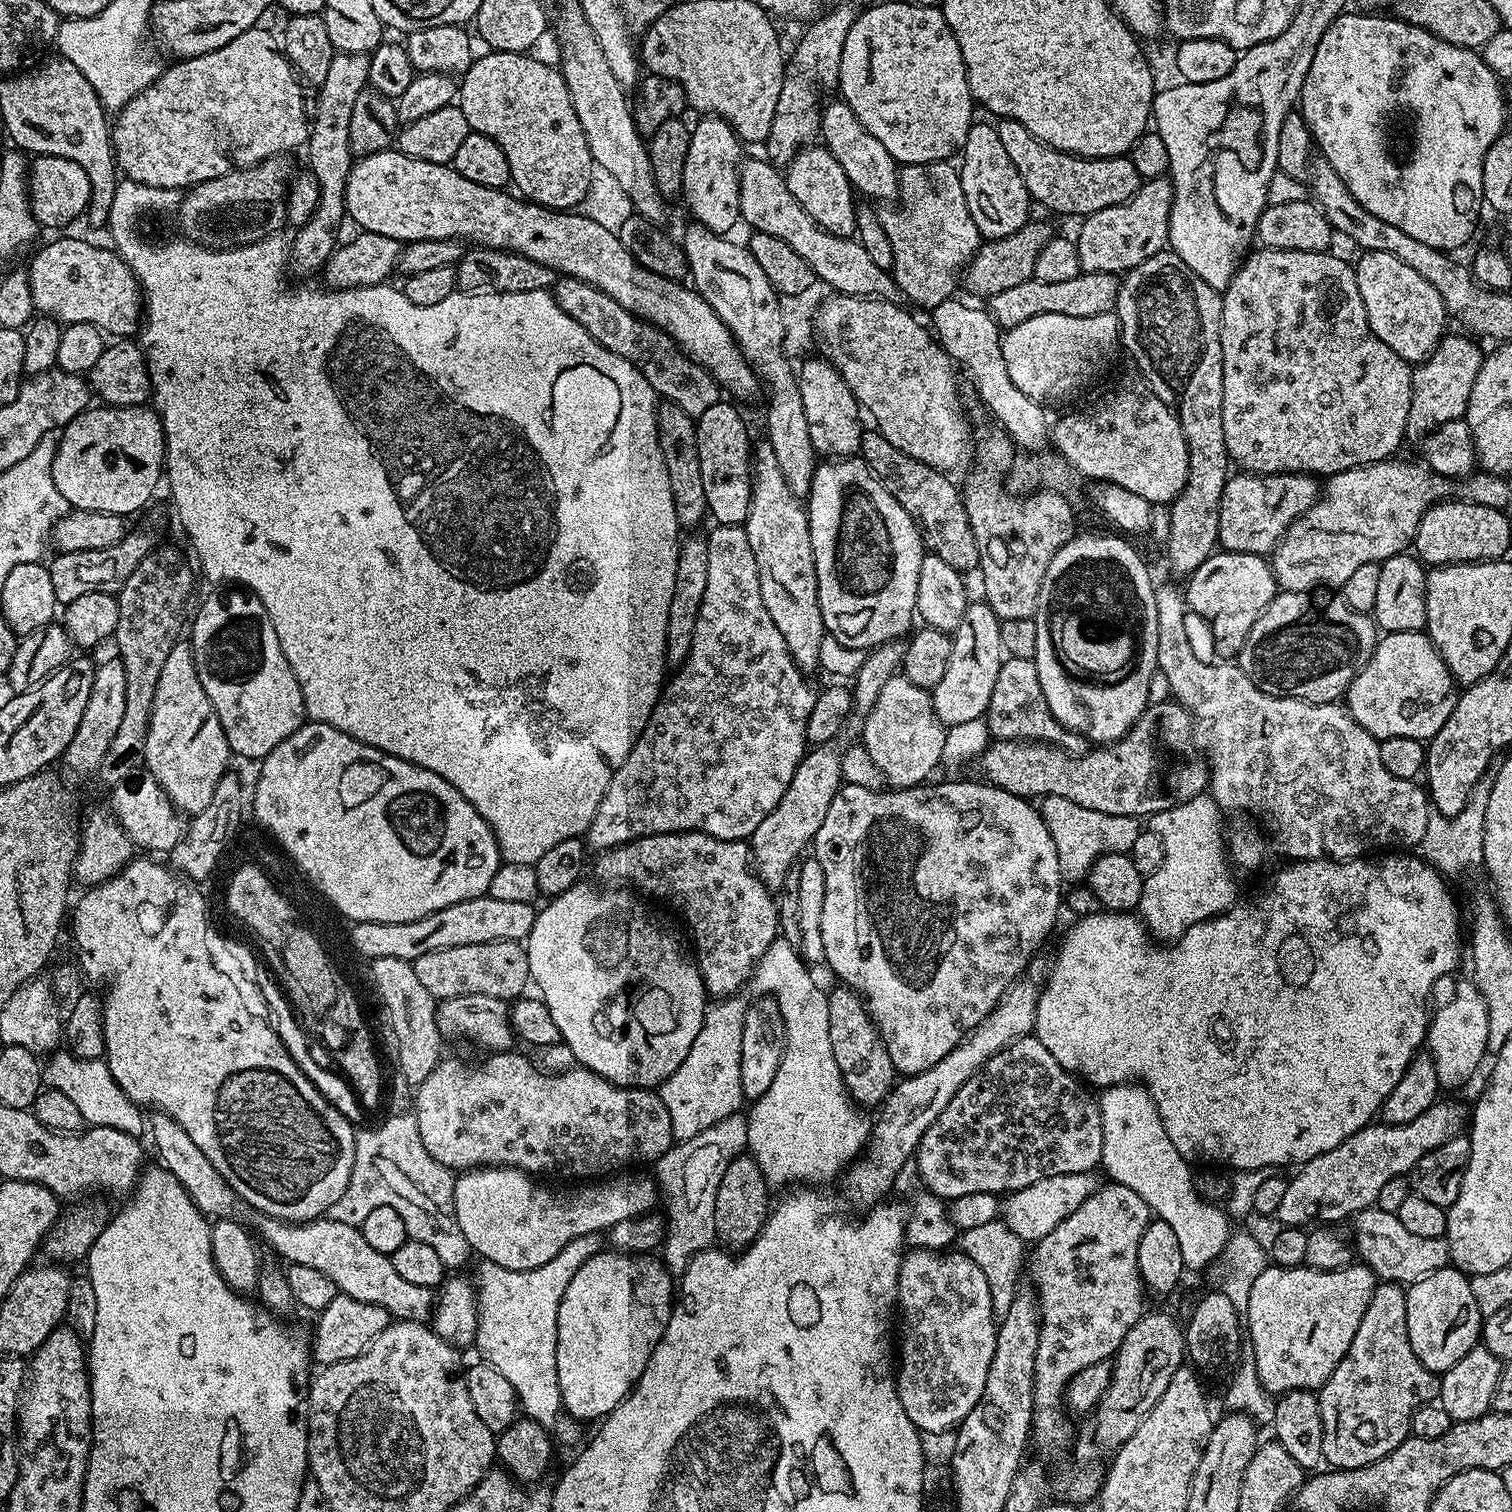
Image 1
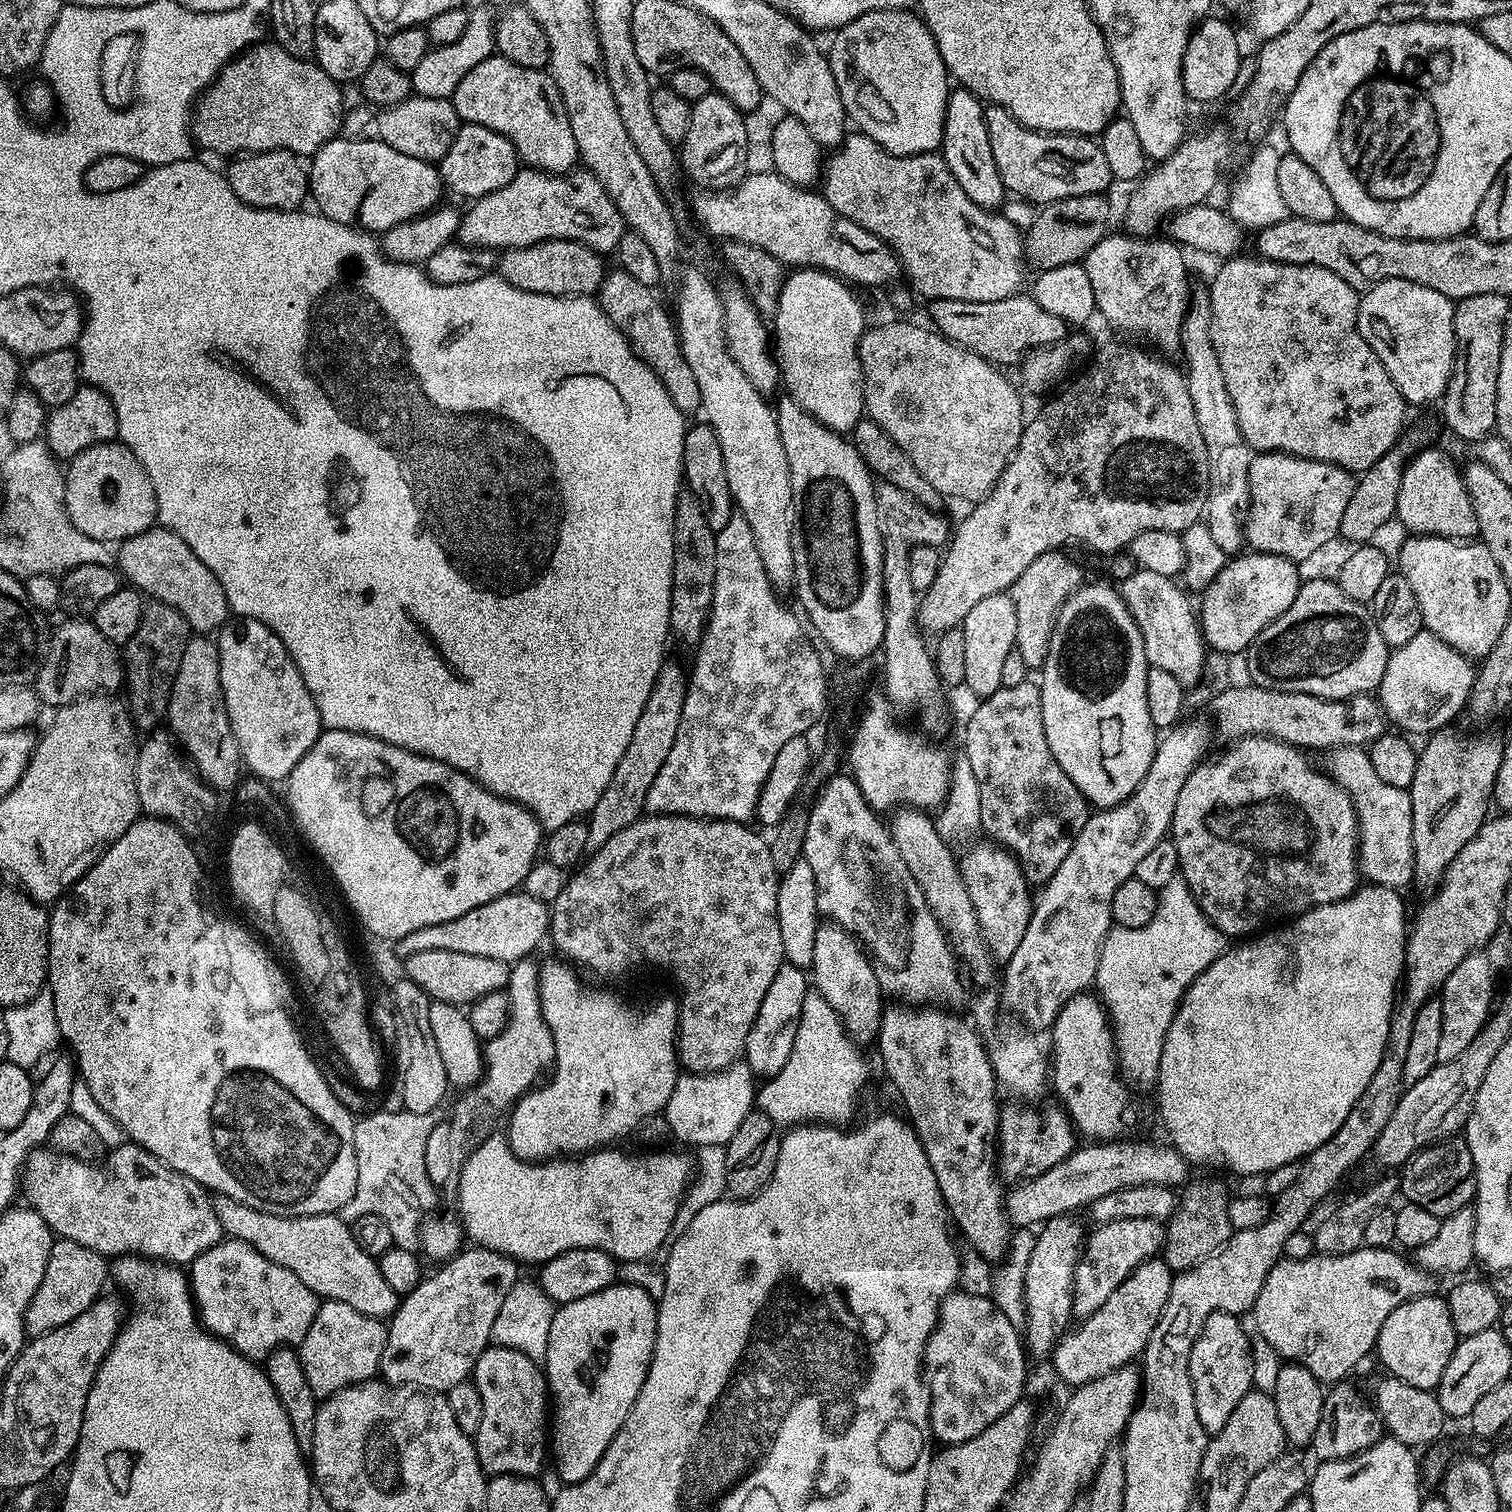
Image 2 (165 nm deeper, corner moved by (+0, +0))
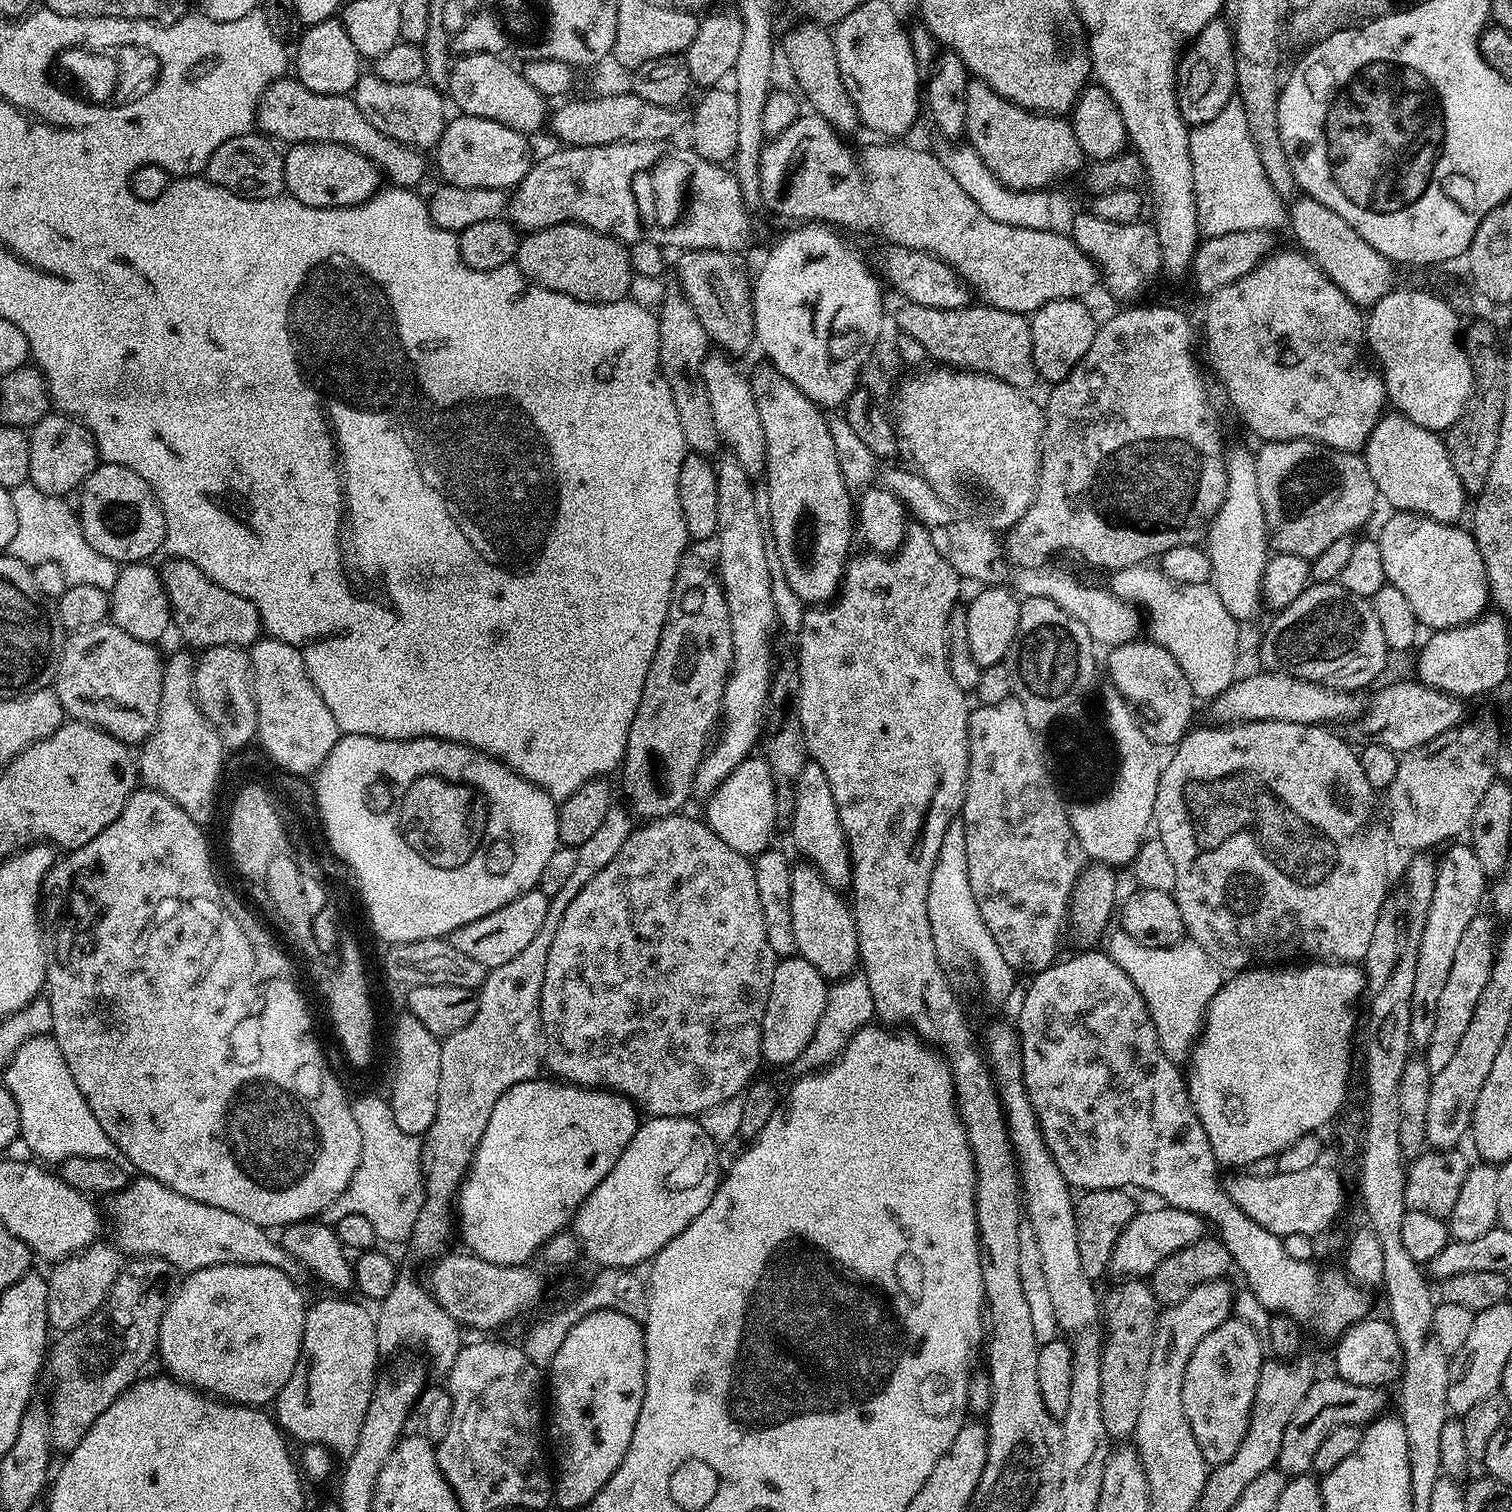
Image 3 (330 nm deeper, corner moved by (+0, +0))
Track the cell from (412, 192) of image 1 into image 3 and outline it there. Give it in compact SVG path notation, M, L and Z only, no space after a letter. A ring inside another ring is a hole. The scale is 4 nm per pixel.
M294 144L287 151L283 153L284 186L287 195L311 208L349 208L366 202L382 187L382 173L370 162L370 158L341 144Z

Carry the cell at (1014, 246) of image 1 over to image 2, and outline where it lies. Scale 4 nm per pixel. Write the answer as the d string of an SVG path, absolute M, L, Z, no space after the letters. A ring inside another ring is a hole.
M1086 194L1074 198L1062 198L1053 204L1043 205L1035 213L1032 224L1024 236L1024 258L1036 270L1045 272L1054 266L1078 264L1084 255L1098 243L1103 236L1109 235L1108 219L1112 208L1108 205L1109 197L1104 194Z

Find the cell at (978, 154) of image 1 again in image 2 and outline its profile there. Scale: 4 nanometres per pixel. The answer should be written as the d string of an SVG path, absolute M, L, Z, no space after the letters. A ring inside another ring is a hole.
M956 86L949 91L942 155L950 174L958 178L958 186L966 190L970 202L996 210L1005 203L1006 189L998 174L998 166L994 166L994 154L990 151L990 134L986 134L984 109L985 105L980 97L975 96L970 89Z

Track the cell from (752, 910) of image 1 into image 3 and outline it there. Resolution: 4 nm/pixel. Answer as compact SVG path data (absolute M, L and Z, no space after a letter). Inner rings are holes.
M684 814L663 816L633 827L622 842L622 850L614 859L602 866L582 890L578 898L566 906L554 942L550 942L550 954L546 954L546 974L542 978L540 995L540 1030L542 1033L542 1064L553 1072L553 1077L582 1088L599 1088L618 1092L628 1097L641 1113L653 1116L699 1117L714 1106L737 1099L753 1083L756 1071L762 1065L762 1018L770 994L770 982L774 982L774 970L778 958L770 950L770 938L766 938L766 922L762 918L762 902L758 902L758 882L754 882L752 860L731 849L703 819L684 817Z

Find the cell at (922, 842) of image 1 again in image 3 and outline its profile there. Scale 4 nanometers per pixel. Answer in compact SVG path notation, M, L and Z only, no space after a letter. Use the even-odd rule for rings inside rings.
M812 759L802 766L802 774L796 779L796 797L794 798L794 818L790 829L792 840L801 852L803 859L813 864L826 878L831 888L844 890L852 882L852 862L848 859L848 846L842 830L842 822L838 818L838 810L834 806L834 798L830 794L830 782L826 782L826 774L822 766Z

